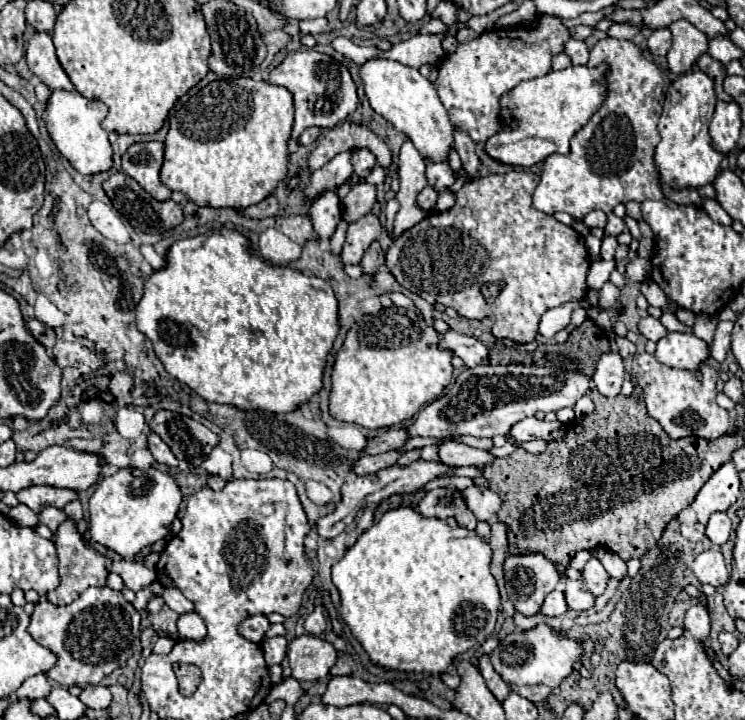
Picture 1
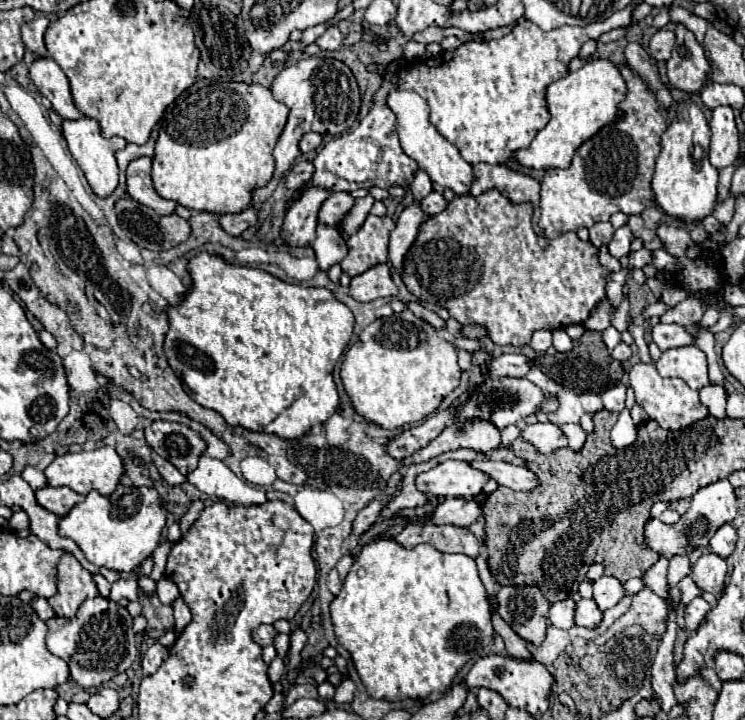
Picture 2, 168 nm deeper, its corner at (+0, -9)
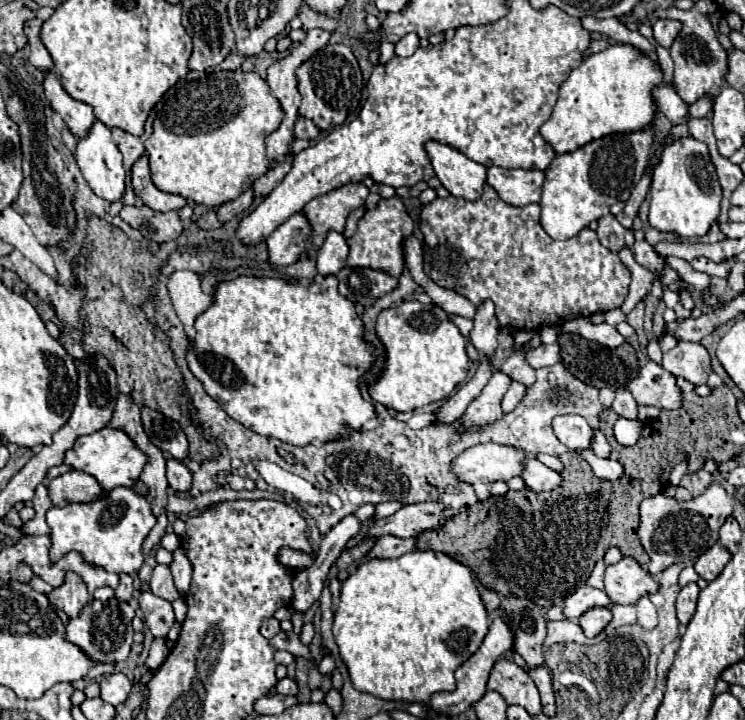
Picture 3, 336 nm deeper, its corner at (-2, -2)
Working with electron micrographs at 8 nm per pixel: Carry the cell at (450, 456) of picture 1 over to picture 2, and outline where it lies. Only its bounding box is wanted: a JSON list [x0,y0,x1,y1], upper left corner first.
[468,461,538,491]

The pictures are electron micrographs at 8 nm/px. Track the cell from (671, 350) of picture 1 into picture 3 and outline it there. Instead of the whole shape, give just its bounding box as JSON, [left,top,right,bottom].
[664,342,712,386]

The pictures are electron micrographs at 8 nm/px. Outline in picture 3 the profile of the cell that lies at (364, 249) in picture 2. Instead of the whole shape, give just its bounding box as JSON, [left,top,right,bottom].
[348,196,414,278]

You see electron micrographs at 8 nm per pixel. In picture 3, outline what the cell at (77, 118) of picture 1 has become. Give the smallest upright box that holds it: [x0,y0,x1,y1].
[76,122,126,202]

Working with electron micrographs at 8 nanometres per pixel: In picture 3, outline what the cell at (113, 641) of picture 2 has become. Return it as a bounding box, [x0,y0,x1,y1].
[66,598,134,664]

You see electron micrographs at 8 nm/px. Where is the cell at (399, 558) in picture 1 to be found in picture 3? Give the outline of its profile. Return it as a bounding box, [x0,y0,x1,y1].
[332,550,488,704]

